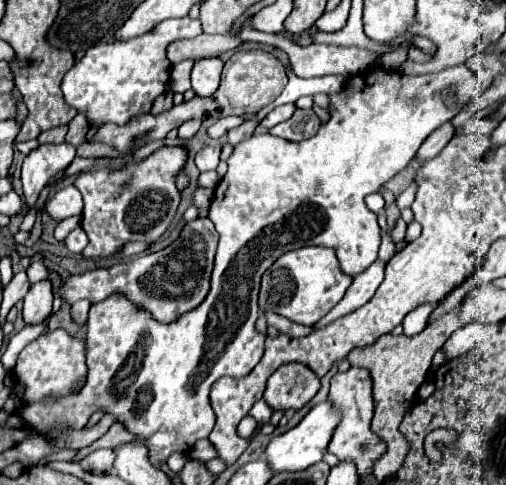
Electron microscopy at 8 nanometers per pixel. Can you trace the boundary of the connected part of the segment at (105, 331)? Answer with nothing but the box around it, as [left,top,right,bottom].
[18,66,482,466]

